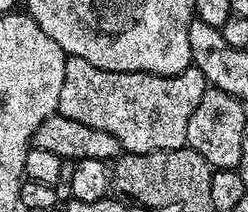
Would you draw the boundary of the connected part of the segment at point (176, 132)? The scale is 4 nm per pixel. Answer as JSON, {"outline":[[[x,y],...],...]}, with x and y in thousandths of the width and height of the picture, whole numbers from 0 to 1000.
{"outline":[[[274,264],[226,519],[298,575],[460,632],[504,722],[665,717],[754,684],[766,538],[815,481],[823,429],[823,354],[786,311],[734,330],[734,349],[625,358],[601,340],[431,340],[363,311],[347,274]]]}

